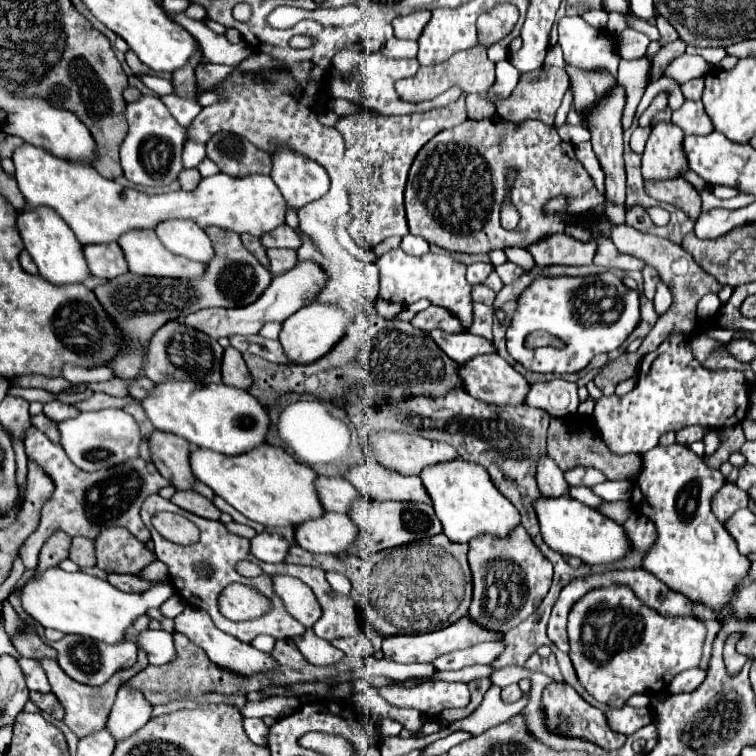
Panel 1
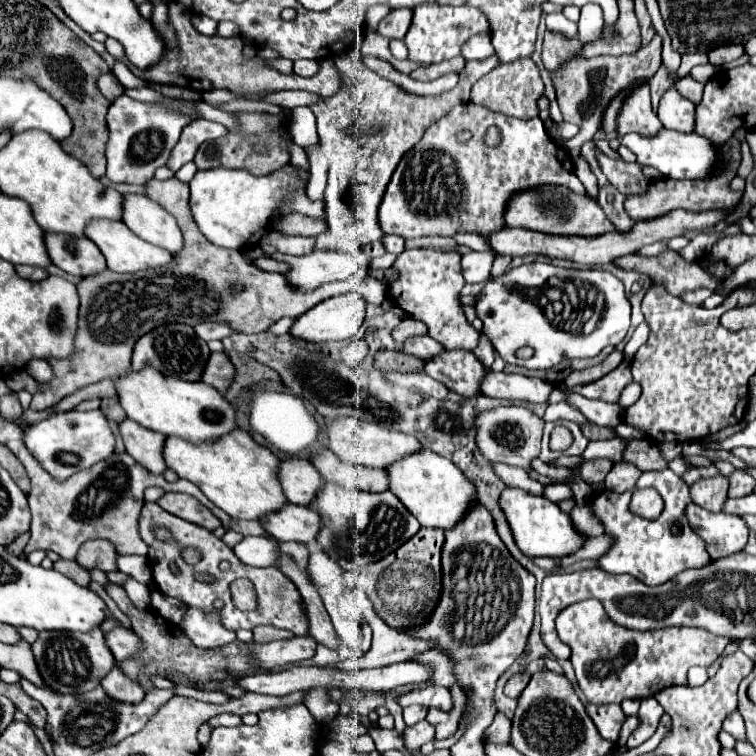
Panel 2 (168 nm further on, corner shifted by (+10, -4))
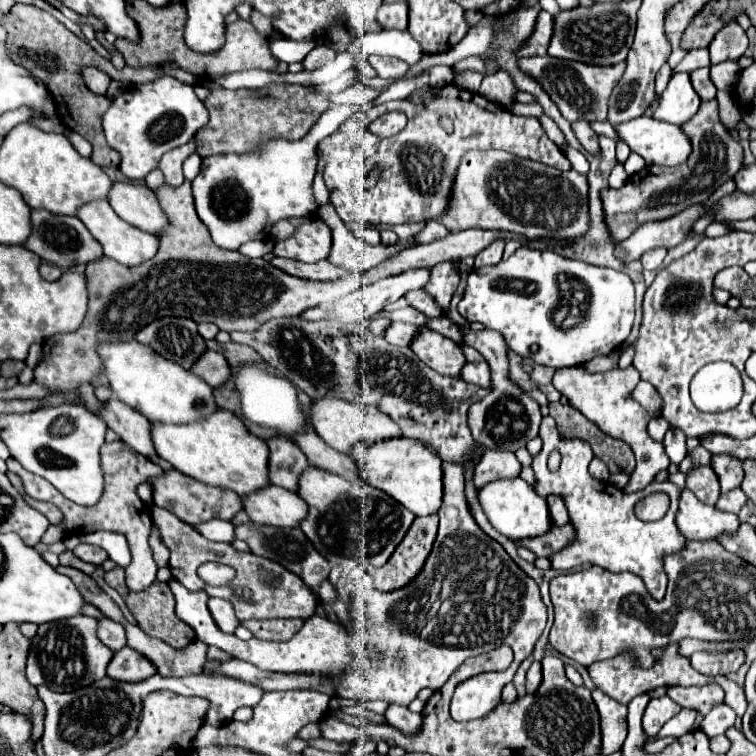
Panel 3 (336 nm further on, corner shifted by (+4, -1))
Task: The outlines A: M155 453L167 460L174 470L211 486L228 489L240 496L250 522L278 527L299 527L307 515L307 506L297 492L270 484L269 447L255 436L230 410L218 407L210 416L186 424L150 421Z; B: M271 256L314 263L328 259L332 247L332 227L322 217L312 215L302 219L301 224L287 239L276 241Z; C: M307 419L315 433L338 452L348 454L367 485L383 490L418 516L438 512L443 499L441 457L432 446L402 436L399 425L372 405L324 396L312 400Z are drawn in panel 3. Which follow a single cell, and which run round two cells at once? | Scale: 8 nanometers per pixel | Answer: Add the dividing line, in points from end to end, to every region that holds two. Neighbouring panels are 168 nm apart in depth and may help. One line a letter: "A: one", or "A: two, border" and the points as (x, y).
A: two, border (269, 484), (254, 490), (240, 497)
B: one
C: two, border (401, 435), (379, 439), (371, 443), (358, 442), (350, 450), (349, 454)

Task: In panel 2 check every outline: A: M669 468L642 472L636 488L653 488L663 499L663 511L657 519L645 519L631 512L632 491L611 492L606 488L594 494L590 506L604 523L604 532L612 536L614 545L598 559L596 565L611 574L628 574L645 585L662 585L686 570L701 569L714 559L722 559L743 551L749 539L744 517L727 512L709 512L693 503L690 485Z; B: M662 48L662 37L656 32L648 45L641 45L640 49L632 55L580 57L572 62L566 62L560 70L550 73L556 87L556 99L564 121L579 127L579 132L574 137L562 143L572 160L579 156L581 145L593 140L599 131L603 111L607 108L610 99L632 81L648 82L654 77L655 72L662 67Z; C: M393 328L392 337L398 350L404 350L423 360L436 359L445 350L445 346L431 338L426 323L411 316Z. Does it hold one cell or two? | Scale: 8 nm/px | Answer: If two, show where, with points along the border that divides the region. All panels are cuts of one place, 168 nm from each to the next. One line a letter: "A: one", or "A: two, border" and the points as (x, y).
A: two, border (691, 501), (685, 509), (688, 523), (704, 540), (705, 548), (712, 559)
B: one
C: two, border (429, 334), (420, 334), (408, 338), (401, 347), (402, 349)

